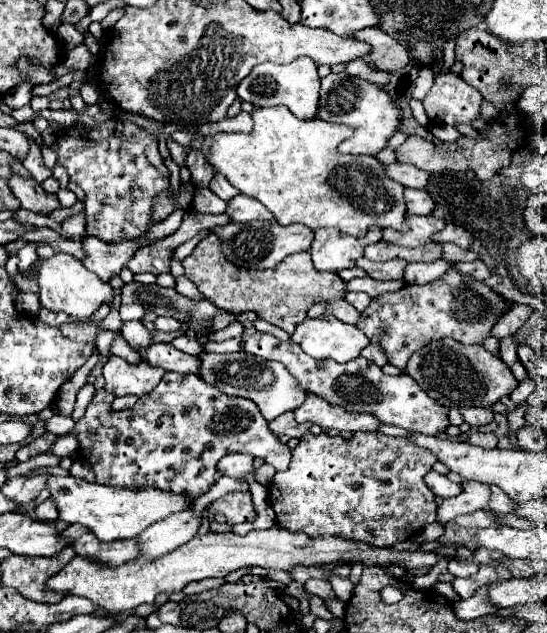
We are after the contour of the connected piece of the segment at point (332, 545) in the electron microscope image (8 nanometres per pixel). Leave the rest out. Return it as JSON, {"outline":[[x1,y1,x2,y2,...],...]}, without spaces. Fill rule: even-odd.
{"outline":[[273,526,269,530,251,530,245,536,239,536,235,532,207,532,203,536,193,536,187,544,181,548,167,552,155,560,147,560,145,556,129,560,121,566,107,566,97,564,95,560,87,560,85,556,75,556,59,574,55,574,47,586,53,592,63,594,75,594,89,598,99,604,99,608,105,614,123,614,139,604,153,604,155,596,159,592,181,592,191,582,201,582,205,578,213,576,227,576,229,572,235,572,239,568,249,566,261,566,267,570,291,570,295,566,325,566,333,562,341,564,355,564,361,562,363,566,401,566,405,570,415,568,431,568,437,564,443,556,435,552,425,550,393,550,393,548,375,548,365,542,357,540,345,540,339,536,319,536,309,538,303,532,289,532,285,528]]}

